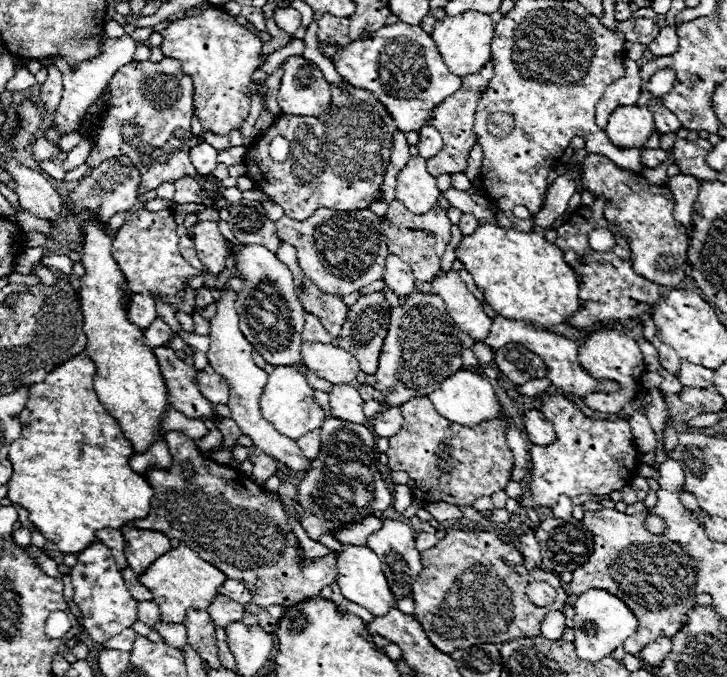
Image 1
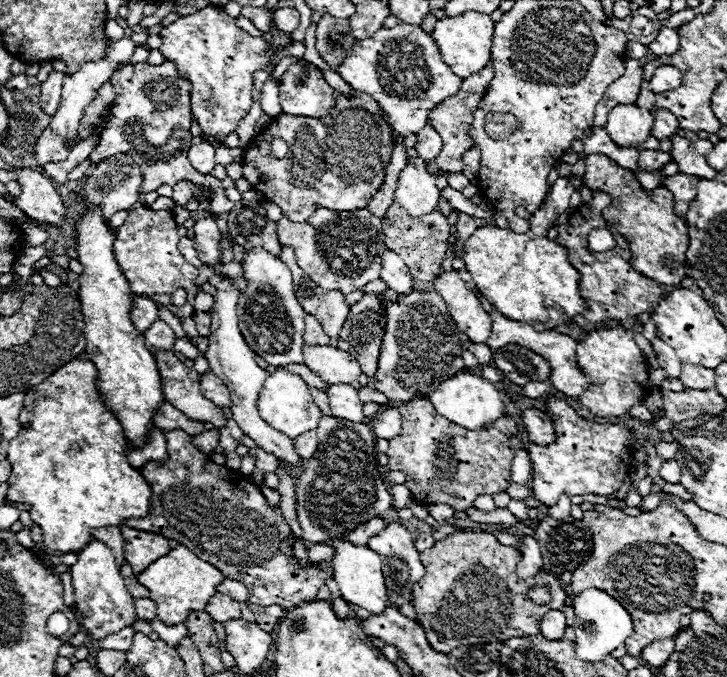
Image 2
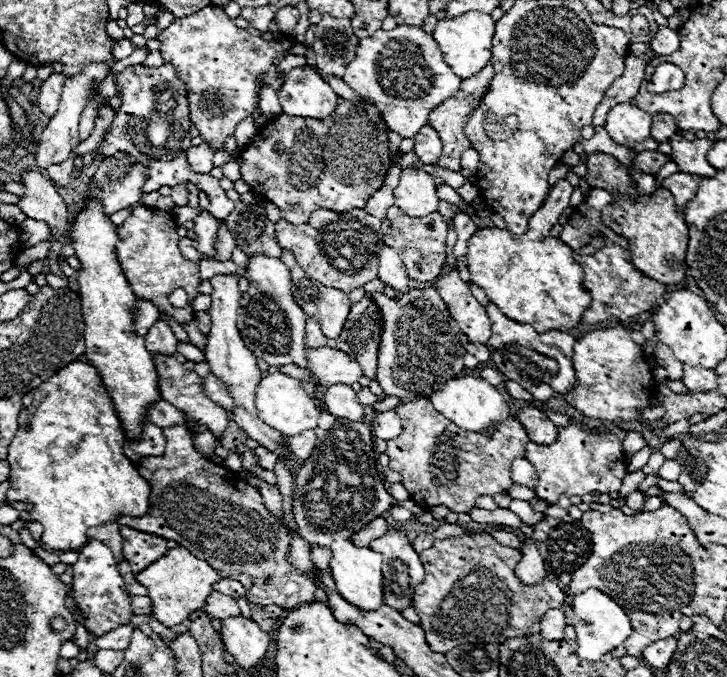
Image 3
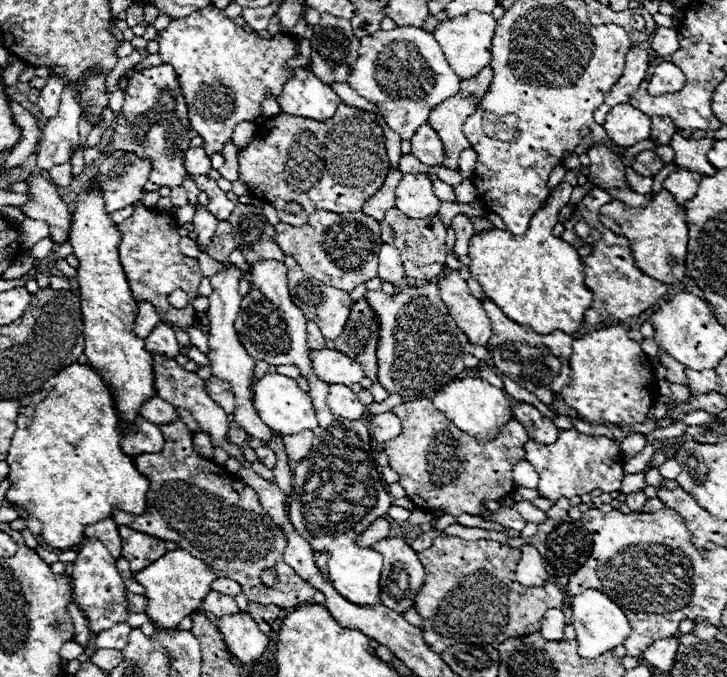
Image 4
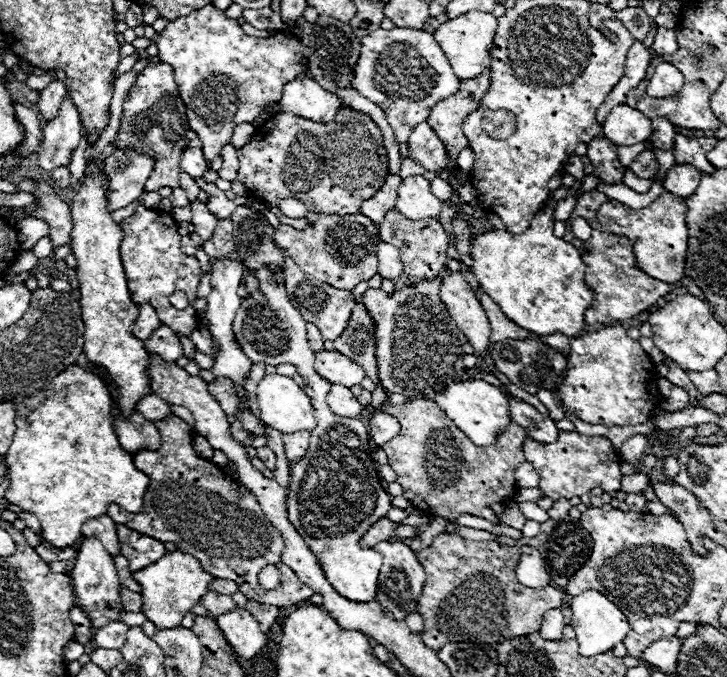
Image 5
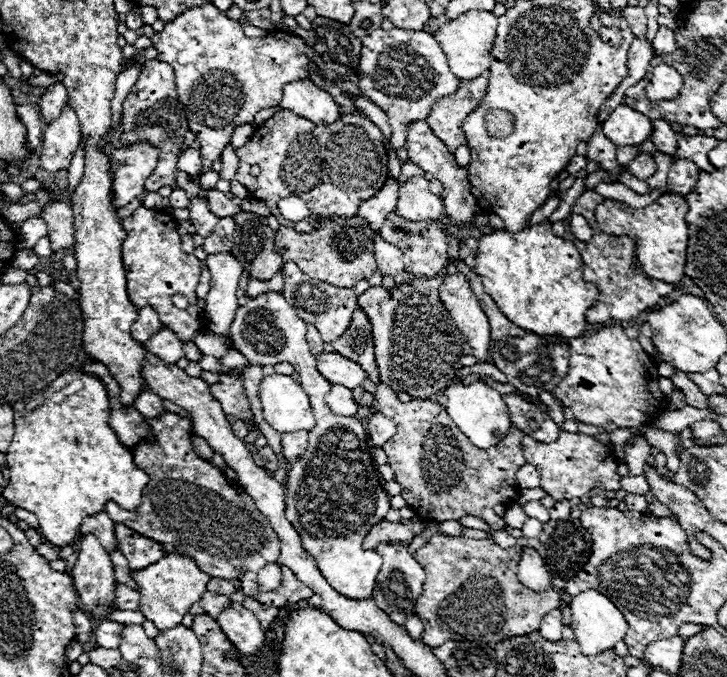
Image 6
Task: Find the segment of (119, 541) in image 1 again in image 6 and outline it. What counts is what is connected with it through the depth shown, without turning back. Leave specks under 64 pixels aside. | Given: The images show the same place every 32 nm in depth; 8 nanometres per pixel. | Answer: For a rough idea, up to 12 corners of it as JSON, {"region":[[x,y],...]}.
{"region":[[106,512],[88,516],[82,534],[98,536],[106,550],[114,550],[114,522]]}

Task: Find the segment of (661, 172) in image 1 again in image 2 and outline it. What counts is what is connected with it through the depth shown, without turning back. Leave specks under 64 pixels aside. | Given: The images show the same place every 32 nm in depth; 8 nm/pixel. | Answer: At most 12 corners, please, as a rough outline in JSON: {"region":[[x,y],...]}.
{"region":[[634,170],[644,190],[660,186],[662,176],[658,172]]}

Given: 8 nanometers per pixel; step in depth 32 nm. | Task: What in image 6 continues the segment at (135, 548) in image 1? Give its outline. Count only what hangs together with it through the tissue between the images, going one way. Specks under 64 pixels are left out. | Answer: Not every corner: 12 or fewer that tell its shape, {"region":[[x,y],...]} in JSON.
{"region":[[114,524],[116,548],[132,570],[164,556],[164,546]]}

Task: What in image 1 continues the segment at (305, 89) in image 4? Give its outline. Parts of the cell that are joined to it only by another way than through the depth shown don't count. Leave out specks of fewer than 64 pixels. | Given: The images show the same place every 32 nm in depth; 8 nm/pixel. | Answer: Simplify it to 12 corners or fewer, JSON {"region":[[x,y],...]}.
{"region":[[290,56],[278,90],[284,114],[320,116],[332,88],[316,64]]}

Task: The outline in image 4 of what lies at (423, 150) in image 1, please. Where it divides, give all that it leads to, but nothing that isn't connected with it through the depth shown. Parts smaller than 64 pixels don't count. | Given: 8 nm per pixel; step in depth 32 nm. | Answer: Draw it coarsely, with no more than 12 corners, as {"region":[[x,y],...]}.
{"region":[[428,124],[414,132],[410,154],[442,166],[444,146]]}

